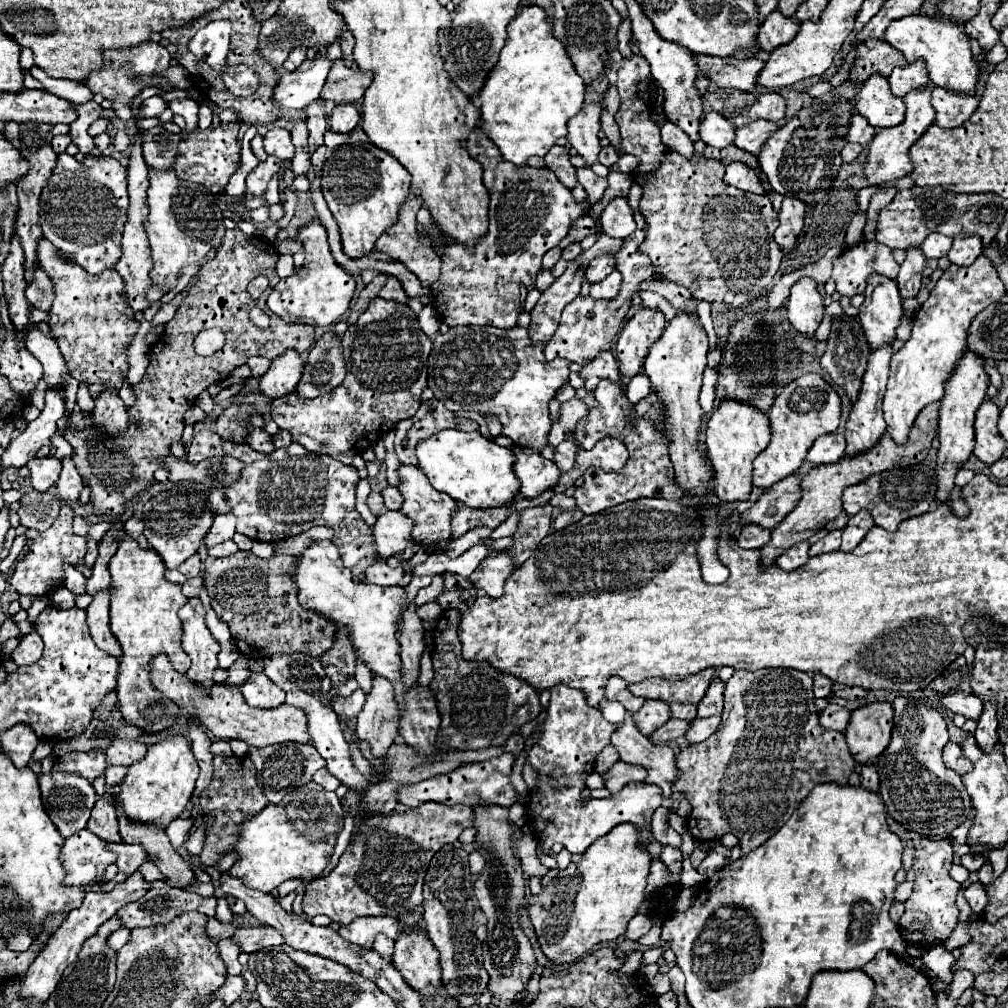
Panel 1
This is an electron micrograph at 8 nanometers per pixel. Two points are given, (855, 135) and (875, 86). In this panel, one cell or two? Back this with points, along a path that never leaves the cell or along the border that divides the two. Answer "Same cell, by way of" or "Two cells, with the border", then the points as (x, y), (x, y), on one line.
Two cells, with the border (858, 113), (863, 118), (865, 118), (865, 120), (869, 122), (871, 126), (874, 126), (877, 130)

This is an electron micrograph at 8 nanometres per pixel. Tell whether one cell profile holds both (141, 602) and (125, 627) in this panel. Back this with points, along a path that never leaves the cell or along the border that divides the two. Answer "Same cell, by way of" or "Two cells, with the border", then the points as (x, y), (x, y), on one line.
Same cell, by way of (140, 619)

